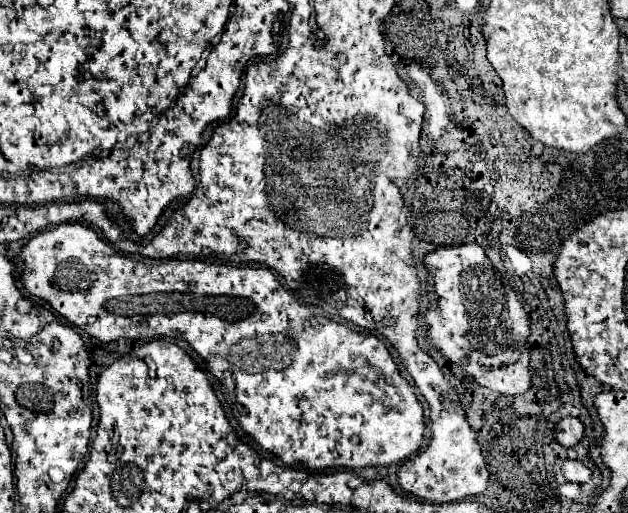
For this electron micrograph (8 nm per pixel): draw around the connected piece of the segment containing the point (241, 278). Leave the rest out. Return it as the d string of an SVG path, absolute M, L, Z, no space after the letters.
M59 224L51 230L43 230L37 236L33 236L23 248L21 248L23 268L21 268L21 280L25 290L51 304L55 312L59 312L69 324L83 328L91 338L99 342L113 342L121 338L129 340L155 340L155 338L175 338L181 336L189 342L189 346L205 360L207 370L213 376L221 376L221 370L229 370L235 380L235 398L245 408L245 414L239 418L239 424L245 434L251 436L255 444L259 444L263 450L275 454L283 464L303 464L309 470L327 470L327 468L365 468L365 466L389 466L389 464L401 464L407 456L417 452L425 420L423 420L423 408L413 392L413 388L407 384L407 380L399 374L397 364L389 356L385 344L367 334L359 334L351 330L349 326L337 324L327 318L313 316L307 306L299 304L273 276L269 268L263 266L215 266L215 264L203 264L197 260L163 260L163 262L149 262L149 260L131 260L125 256L119 256L105 240L101 240L95 230L83 226L83 224Z

